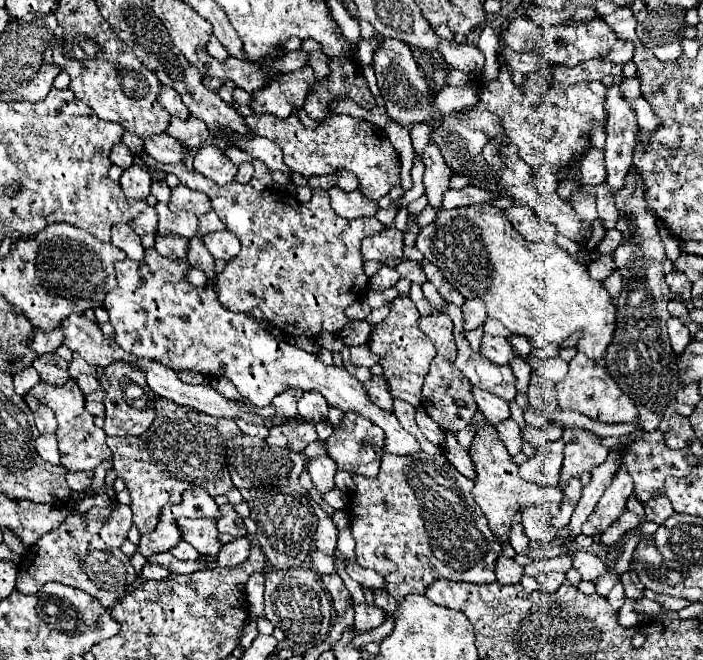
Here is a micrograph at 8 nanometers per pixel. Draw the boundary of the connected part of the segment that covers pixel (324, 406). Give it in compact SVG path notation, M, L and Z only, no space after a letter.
M304 392L302 398L298 400L298 414L312 424L326 422L328 420L328 402L318 392Z

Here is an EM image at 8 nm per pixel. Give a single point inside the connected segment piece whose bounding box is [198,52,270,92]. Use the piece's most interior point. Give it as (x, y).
(241, 72)

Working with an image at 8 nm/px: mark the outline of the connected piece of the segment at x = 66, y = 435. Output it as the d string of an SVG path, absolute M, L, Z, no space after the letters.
M70 378L68 384L62 384L60 388L52 386L52 384L38 382L26 396L34 396L40 404L48 406L54 412L54 416L58 420L56 438L58 438L58 446L60 446L60 454L62 454L62 466L66 470L90 472L96 466L100 466L104 460L112 458L110 448L106 444L106 432L102 428L96 428L94 418L86 412L84 394L74 378Z

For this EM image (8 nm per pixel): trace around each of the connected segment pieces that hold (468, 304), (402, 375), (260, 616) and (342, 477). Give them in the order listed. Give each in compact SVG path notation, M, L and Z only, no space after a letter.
M468 298L462 304L462 314L464 314L464 328L462 328L462 336L466 336L466 332L484 326L486 322L486 308L484 302L480 298Z
M408 296L396 298L392 302L392 312L390 316L378 324L378 328L370 336L370 350L380 356L380 364L384 368L384 378L390 384L390 392L394 398L406 400L412 406L420 406L420 396L422 396L422 384L428 374L430 362L436 356L434 344L424 336L424 332L418 328L418 318L420 314L416 312L416 306Z
M256 572L250 576L250 580L246 582L246 594L248 594L248 602L250 602L250 616L254 620L264 620L264 602L262 602L262 594L264 594L264 574Z
M338 470L336 476L334 476L334 486L344 490L344 492L352 492L354 490L354 482L352 482L352 476L348 472L342 472Z

